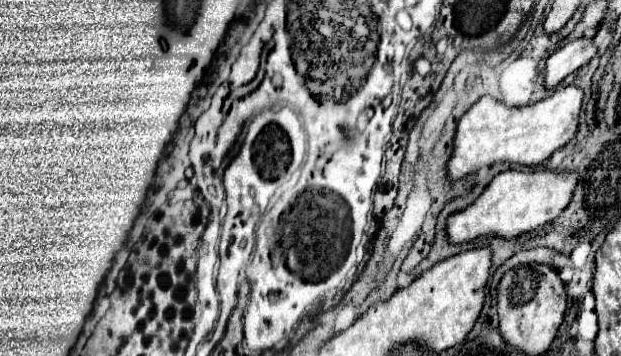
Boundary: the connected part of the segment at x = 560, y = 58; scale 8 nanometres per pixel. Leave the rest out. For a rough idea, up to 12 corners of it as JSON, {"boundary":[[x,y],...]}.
{"boundary":[[575,39],[547,59],[545,85],[555,87],[597,53],[593,39]]}

